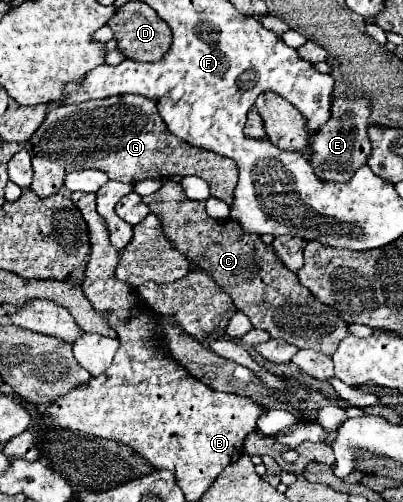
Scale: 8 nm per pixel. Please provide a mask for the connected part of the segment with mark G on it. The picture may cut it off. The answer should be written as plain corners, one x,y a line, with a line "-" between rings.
112,96
80,106
52,106
42,126
28,140
32,150
34,180
28,186
40,198
48,198
64,186
64,176
74,170
100,168
110,180
136,184
148,178
166,180
172,176
200,176
208,182
210,194
226,204
232,202
238,182
236,162
216,152
194,148
172,136
156,110
156,102
144,96

